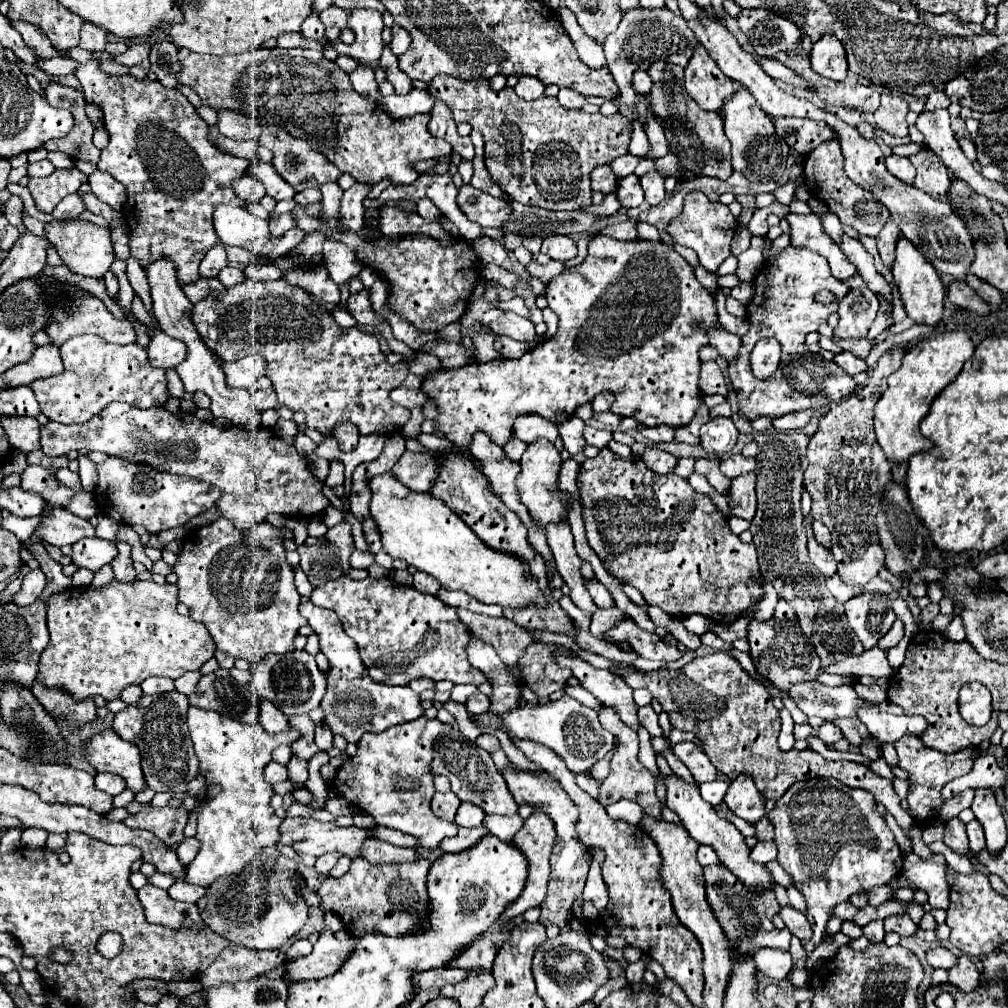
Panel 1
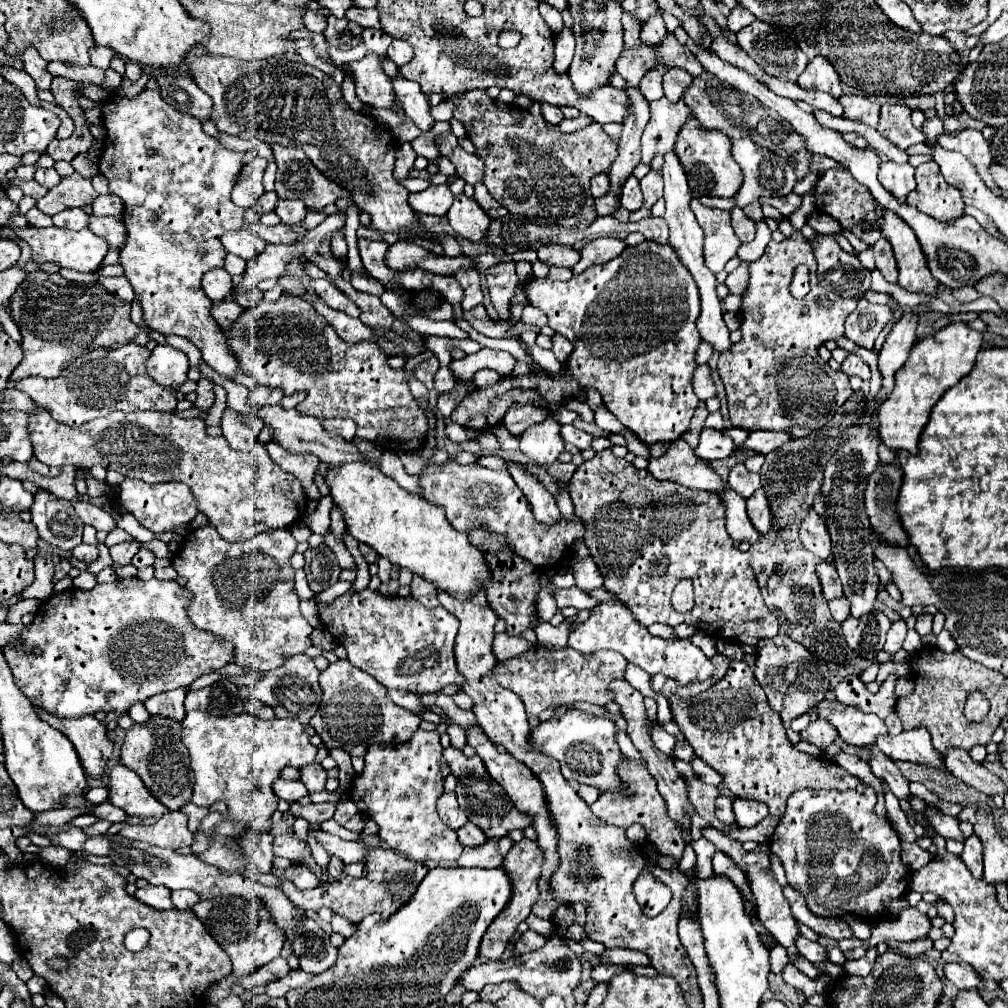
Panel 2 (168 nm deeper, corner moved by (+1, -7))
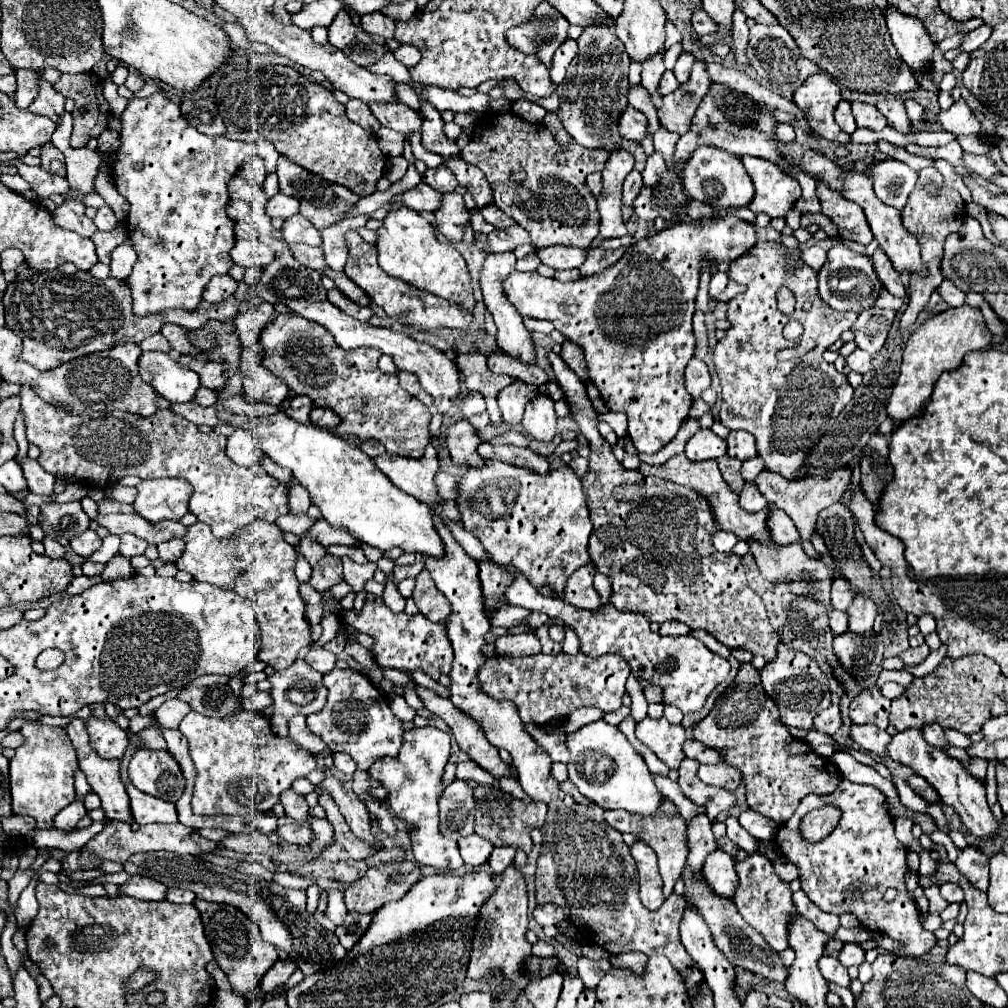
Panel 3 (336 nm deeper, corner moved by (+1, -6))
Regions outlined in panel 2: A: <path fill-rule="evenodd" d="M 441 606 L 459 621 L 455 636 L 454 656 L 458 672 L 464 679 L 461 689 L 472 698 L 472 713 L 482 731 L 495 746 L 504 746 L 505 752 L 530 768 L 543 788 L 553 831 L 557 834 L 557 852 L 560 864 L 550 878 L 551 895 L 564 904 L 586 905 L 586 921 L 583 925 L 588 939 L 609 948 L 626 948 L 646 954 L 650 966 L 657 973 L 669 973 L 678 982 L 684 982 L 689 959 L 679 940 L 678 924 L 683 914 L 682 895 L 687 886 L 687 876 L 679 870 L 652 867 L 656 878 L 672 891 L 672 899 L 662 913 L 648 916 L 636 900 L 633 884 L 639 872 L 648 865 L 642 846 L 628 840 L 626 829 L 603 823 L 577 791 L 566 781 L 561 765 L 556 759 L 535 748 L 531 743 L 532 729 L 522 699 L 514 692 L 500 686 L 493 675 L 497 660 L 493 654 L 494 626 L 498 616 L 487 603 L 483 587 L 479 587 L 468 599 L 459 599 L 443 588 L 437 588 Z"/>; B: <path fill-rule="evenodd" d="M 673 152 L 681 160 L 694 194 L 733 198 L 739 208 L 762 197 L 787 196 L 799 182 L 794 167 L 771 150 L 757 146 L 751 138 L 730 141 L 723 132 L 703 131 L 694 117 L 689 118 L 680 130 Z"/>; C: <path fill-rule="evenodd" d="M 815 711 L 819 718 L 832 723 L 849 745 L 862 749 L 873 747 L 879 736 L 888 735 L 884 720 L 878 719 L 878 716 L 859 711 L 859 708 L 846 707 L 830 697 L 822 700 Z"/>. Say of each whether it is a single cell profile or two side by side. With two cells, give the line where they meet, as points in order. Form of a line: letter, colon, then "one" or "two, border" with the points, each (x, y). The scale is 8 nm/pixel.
A: one
B: two, border (732, 141), (731, 155), (743, 175), (741, 185), (733, 197)
C: one

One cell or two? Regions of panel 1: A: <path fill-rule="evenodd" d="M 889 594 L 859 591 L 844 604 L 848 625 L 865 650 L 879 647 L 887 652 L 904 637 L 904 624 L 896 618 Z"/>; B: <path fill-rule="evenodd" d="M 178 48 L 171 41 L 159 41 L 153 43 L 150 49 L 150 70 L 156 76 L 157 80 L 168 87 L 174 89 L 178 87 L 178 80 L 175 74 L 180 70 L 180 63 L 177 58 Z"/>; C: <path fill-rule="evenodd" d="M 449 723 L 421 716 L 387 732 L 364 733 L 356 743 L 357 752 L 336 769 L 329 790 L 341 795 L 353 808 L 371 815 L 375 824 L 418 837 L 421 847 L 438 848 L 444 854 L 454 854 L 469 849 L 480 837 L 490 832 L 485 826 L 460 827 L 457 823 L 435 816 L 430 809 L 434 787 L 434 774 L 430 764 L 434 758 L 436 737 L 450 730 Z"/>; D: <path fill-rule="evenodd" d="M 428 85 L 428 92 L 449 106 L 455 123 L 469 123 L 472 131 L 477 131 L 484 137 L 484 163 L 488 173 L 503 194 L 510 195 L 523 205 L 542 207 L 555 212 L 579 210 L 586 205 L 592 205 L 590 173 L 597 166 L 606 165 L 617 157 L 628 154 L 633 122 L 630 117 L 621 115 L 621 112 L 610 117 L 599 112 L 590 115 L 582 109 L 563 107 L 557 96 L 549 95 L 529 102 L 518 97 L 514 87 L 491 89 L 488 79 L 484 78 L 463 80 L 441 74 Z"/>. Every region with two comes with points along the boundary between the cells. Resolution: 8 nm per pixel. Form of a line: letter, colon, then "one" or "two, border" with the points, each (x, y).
A: two, border (895, 617), (890, 627), (878, 639), (876, 645)
B: one
C: two, border (458, 826), (457, 831), (452, 836), (444, 838), (438, 844), (438, 847)
D: one

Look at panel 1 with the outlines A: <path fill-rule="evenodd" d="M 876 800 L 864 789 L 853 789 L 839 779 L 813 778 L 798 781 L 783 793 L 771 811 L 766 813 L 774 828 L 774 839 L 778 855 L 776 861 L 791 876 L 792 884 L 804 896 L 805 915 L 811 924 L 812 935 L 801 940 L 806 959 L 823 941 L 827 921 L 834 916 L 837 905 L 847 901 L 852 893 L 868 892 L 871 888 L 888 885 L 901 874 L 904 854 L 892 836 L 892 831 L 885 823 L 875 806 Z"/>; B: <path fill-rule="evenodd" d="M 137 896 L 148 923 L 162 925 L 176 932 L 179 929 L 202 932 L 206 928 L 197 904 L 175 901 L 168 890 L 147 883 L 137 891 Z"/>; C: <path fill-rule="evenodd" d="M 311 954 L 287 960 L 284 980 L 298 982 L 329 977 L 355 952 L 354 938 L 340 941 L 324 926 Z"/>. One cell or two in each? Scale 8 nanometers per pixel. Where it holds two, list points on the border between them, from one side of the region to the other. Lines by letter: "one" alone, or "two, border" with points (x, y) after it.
A: one
B: one
C: one

